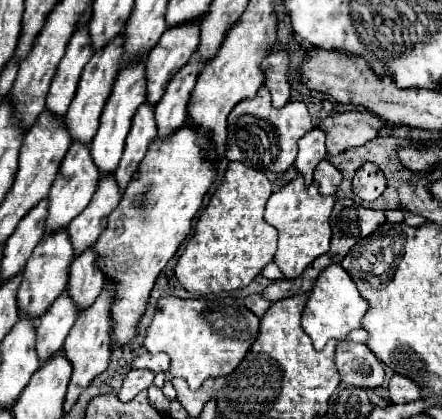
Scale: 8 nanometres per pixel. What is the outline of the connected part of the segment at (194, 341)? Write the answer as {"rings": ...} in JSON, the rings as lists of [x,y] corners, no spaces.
{"rings":[[[222,295],[216,299],[178,299],[178,297],[162,297],[158,299],[158,307],[152,319],[152,325],[146,331],[144,347],[150,353],[166,353],[172,359],[170,365],[170,375],[172,377],[182,377],[188,381],[190,389],[198,389],[208,377],[222,377],[230,375],[246,357],[250,351],[252,343],[256,341],[260,331],[260,317],[256,317],[250,309],[244,305],[238,305],[234,297]]]}

